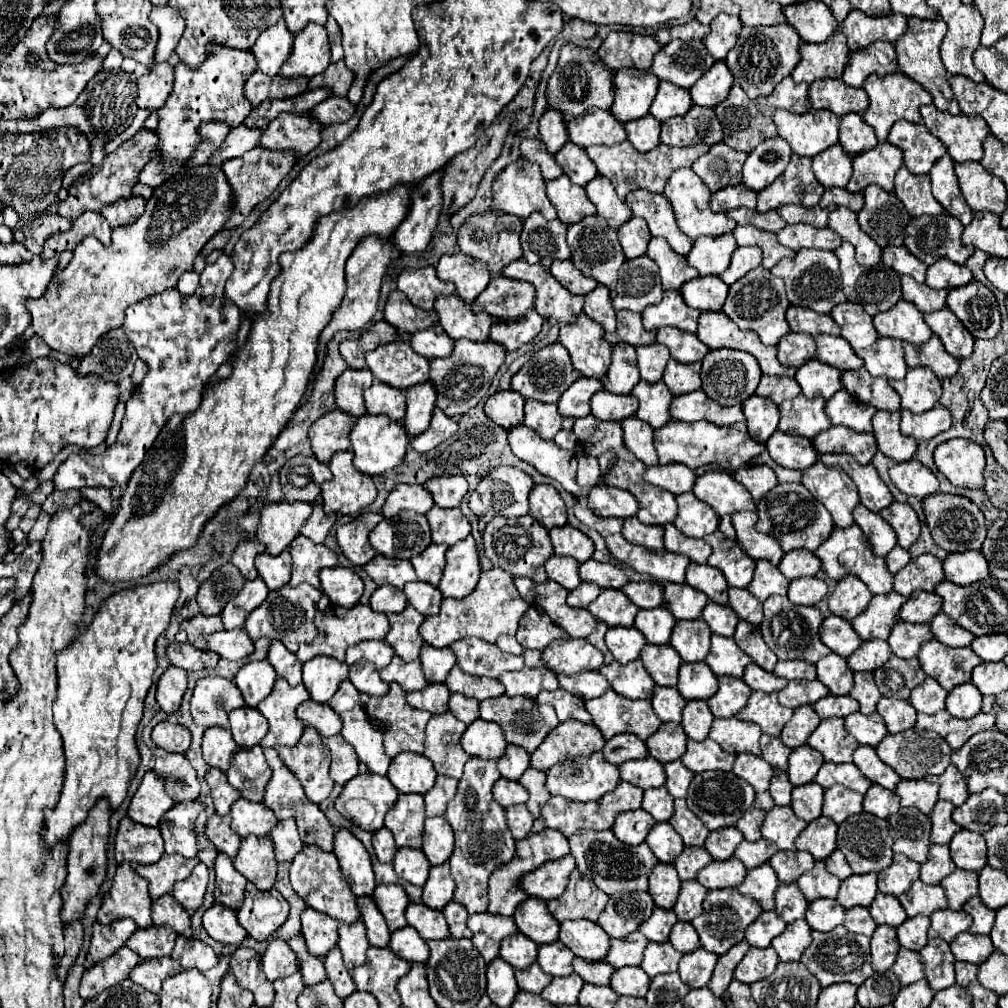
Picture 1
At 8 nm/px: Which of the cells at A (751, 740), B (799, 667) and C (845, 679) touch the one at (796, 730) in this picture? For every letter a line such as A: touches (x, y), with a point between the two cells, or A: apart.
A: apart
B: apart
C: apart

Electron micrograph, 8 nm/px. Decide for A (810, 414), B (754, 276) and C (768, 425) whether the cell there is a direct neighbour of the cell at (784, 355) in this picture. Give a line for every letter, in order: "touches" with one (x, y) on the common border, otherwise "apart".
A: apart
B: touches (781, 337)
C: apart

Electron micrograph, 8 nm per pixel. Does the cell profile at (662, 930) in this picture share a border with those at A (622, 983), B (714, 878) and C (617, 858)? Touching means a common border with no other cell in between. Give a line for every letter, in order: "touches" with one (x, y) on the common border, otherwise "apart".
A: apart
B: apart
C: apart

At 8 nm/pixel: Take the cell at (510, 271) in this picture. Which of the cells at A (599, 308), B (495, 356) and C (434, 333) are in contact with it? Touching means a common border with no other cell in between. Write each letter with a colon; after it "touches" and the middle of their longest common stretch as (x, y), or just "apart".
A: touches (583, 302)
B: apart
C: apart

